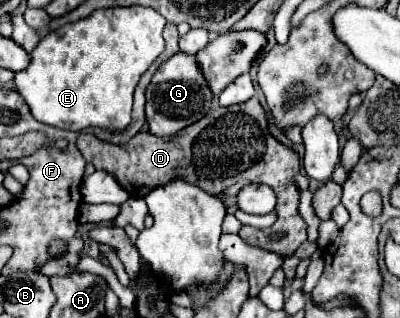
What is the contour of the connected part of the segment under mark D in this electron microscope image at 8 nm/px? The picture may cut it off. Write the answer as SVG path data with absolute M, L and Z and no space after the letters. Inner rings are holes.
M257 97L241 105L211 109L203 119L185 127L173 137L155 137L151 133L141 131L133 139L129 139L127 145L119 147L113 143L99 141L89 133L79 133L75 145L87 163L93 163L95 169L111 173L131 197L145 197L151 189L165 185L177 177L187 183L199 185L203 191L213 195L221 195L223 189L237 183L239 179L269 185L277 197L275 206L277 221L267 229L241 225L239 229L241 239L253 247L279 253L281 257L293 255L295 249L303 241L307 241L307 225L297 211L299 189L293 181L293 177L301 169L299 153L283 145L269 133L265 109L261 107ZM215 165L217 165L217 179L215 179ZM241 165L249 165L249 167L241 171L237 169ZM275 231L283 231L285 237L279 241L269 239L269 235Z

